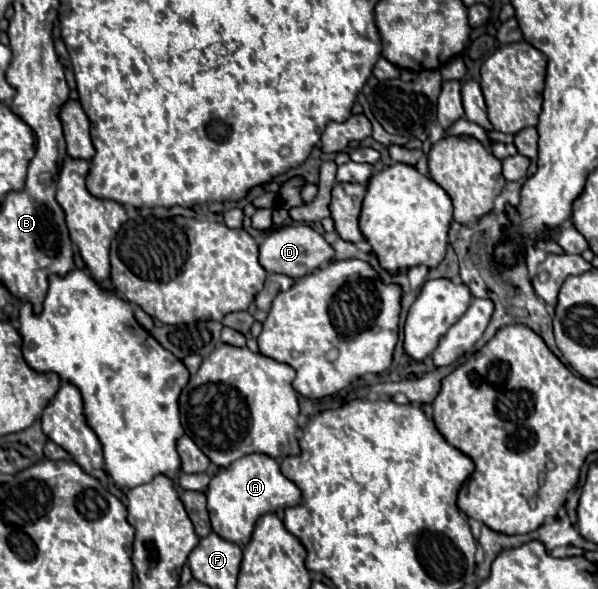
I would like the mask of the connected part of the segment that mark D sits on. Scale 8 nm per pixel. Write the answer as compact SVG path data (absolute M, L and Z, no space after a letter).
M306 224L284 226L260 244L260 264L266 268L266 272L286 274L290 278L300 278L332 258L334 258L332 246L316 230L312 230Z

